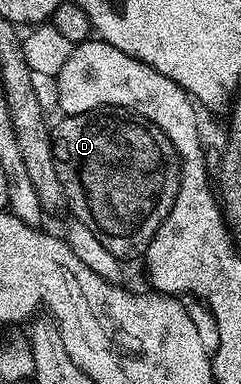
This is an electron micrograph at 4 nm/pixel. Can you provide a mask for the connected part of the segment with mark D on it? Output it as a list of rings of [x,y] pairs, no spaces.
[[[94,109],[81,115],[64,116],[62,120],[63,122],[59,126],[54,126],[51,129],[51,146],[57,163],[57,175],[61,179],[61,187],[67,200],[66,208],[69,213],[71,209],[70,216],[74,220],[80,221],[85,227],[89,227],[89,231],[93,231],[93,235],[97,235],[97,239],[101,239],[101,247],[105,247],[105,251],[109,251],[115,257],[120,259],[128,259],[127,257],[142,258],[147,252],[153,235],[157,235],[157,227],[161,227],[165,215],[169,215],[169,211],[173,207],[173,199],[177,199],[180,160],[175,153],[173,143],[169,143],[167,135],[161,131],[161,127],[149,123],[144,117],[138,117],[136,113],[131,113],[127,109]]]

